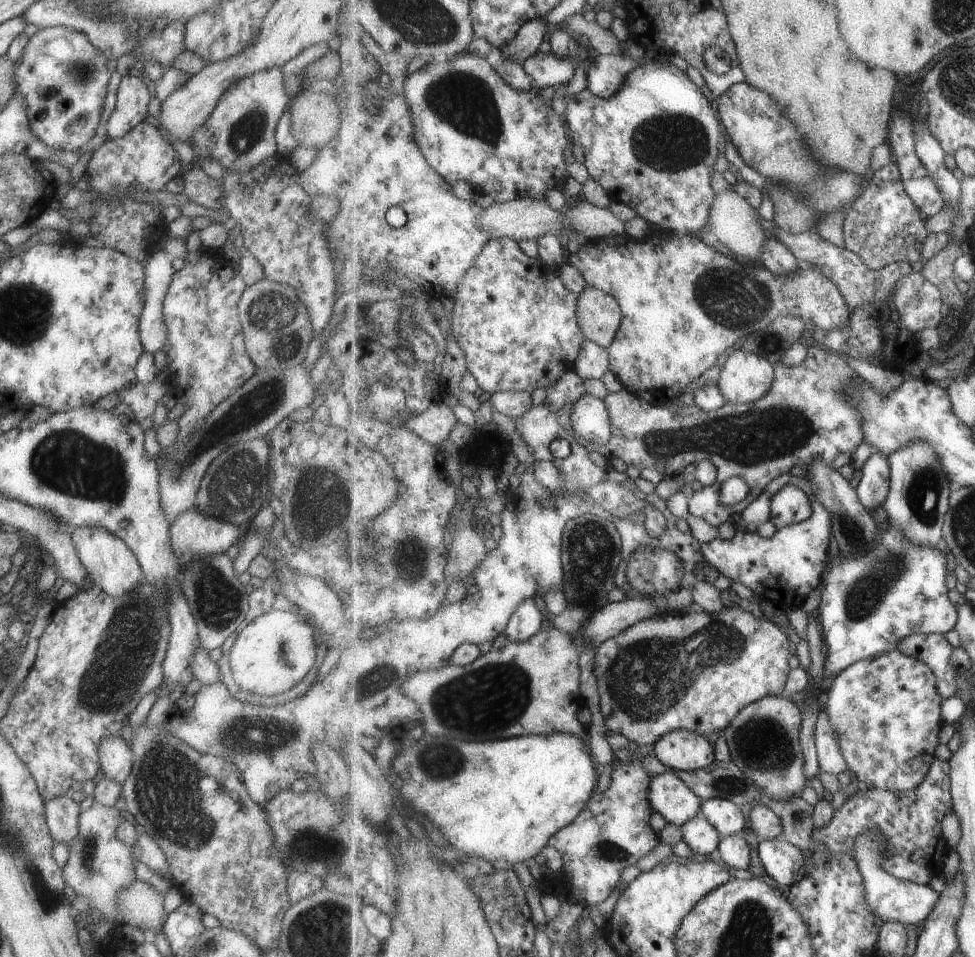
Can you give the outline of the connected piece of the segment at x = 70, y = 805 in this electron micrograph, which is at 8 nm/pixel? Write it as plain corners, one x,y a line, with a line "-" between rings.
68,794
44,802
46,825
53,842
62,842
66,846
76,838
78,831
78,804

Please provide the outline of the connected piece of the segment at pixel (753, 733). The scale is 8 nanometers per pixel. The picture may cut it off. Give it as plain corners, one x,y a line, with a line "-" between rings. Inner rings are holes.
769,695
748,704
723,732
730,746
731,760
763,788
763,798
786,801
799,796
808,784
801,744
804,722
801,707
787,696

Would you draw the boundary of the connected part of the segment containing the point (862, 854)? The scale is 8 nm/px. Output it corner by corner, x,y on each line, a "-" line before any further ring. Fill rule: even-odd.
867,829
856,838
855,856
859,870
864,876
870,907
885,923
887,921
897,921
906,925
923,923
923,920
926,920
933,912
941,894
935,892
929,885
921,885
893,876
885,868
885,852
891,846
892,844
887,839
884,839
880,832
875,829

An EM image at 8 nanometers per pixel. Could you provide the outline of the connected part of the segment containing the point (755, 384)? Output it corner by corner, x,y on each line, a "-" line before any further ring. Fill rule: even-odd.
739,348
727,357
717,384
727,401
749,404
767,395
775,379
773,362

